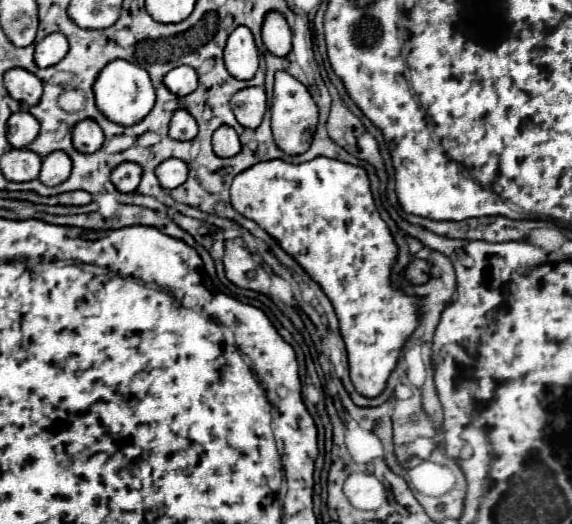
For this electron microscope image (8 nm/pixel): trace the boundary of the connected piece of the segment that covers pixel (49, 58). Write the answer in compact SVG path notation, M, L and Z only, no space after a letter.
M51 33L35 45L35 63L39 67L51 67L59 63L67 55L67 51L69 51L69 43L65 35Z

